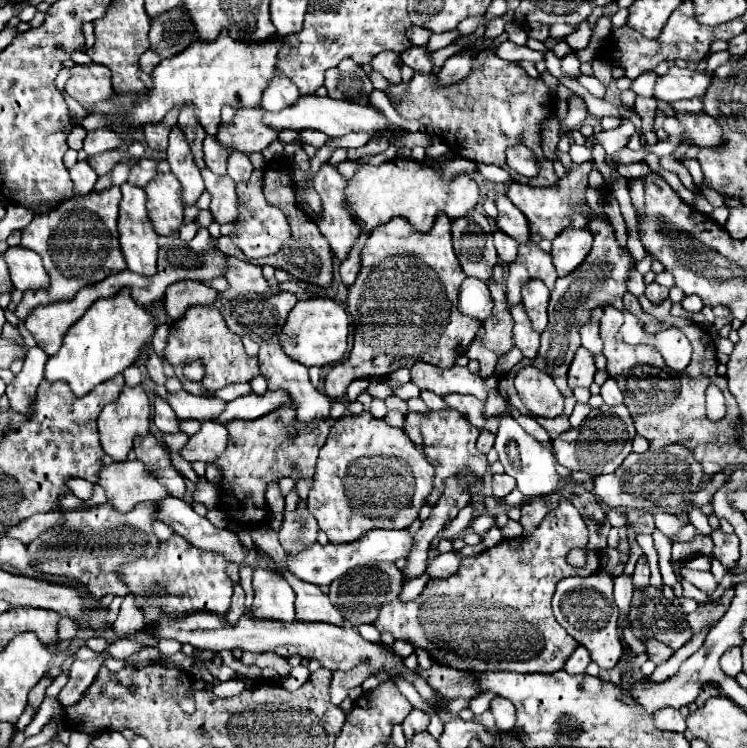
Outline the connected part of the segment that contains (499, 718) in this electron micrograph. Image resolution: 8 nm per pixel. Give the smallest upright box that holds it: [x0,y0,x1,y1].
[490,696,516,731]

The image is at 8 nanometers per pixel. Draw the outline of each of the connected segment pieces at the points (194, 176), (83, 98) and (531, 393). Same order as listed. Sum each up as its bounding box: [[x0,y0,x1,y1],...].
[[166,131,204,205],[66,63,114,107],[514,367,564,417]]

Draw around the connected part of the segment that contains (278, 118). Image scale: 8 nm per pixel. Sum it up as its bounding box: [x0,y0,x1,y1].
[262,95,386,137]

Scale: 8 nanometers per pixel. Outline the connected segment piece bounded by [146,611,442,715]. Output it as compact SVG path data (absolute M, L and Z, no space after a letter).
M192 613L186 615L186 619L174 619L174 623L166 623L160 621L156 629L146 629L146 633L158 637L158 639L176 639L180 643L190 643L196 649L212 649L212 651L224 651L224 649L242 649L242 651L270 651L276 653L280 657L290 657L290 655L302 655L304 659L316 659L320 661L322 667L328 667L332 671L350 671L352 667L370 661L370 673L378 675L378 673L386 673L390 681L402 677L406 681L410 681L416 691L422 695L422 699L426 701L426 705L440 715L442 707L440 707L440 695L426 683L424 677L418 675L418 671L408 669L402 663L402 657L396 655L394 651L390 651L390 647L386 647L384 643L370 643L366 639L362 639L362 635L358 633L356 627L346 625L346 627L330 627L326 623L278 623L278 621L256 621L252 617L242 615L240 621L236 625L228 625L224 617L214 615L214 613Z

